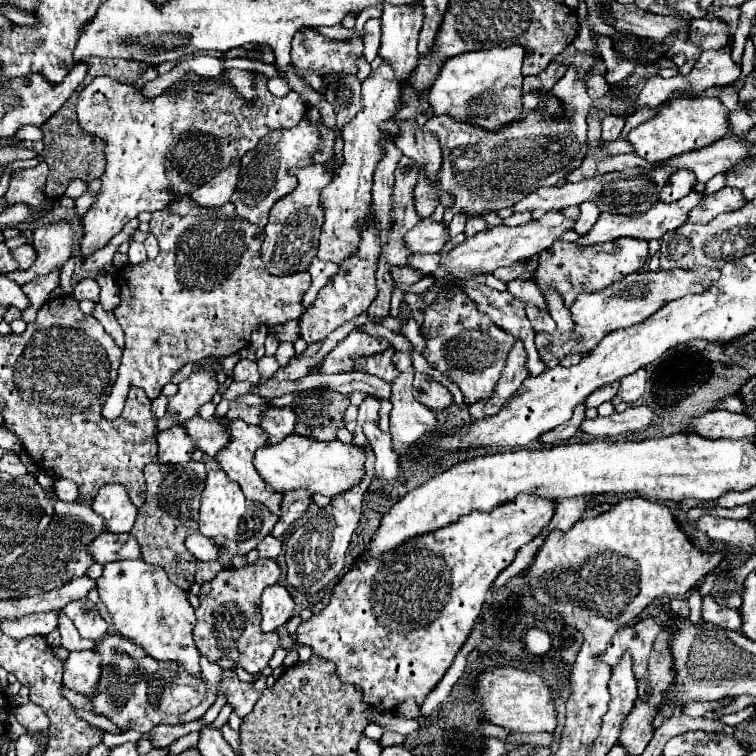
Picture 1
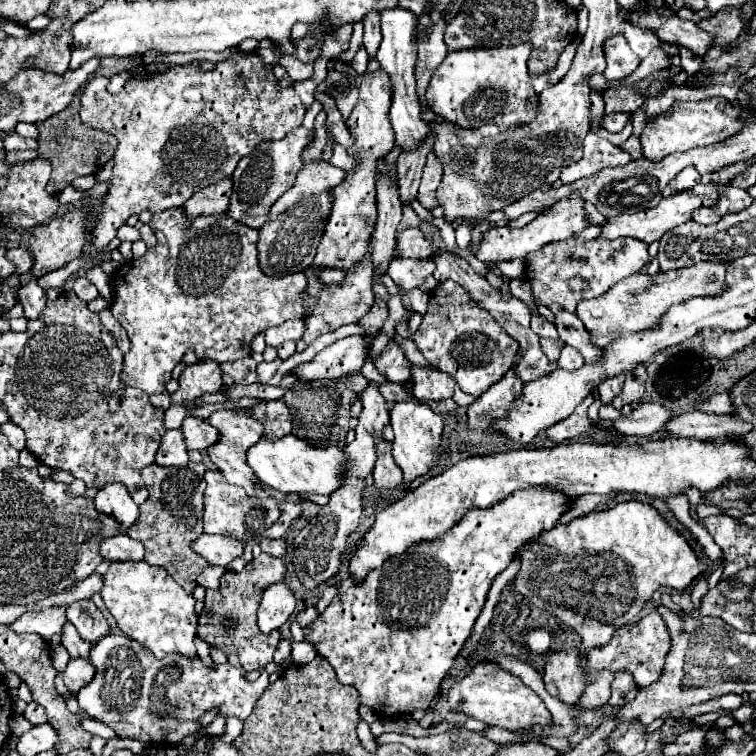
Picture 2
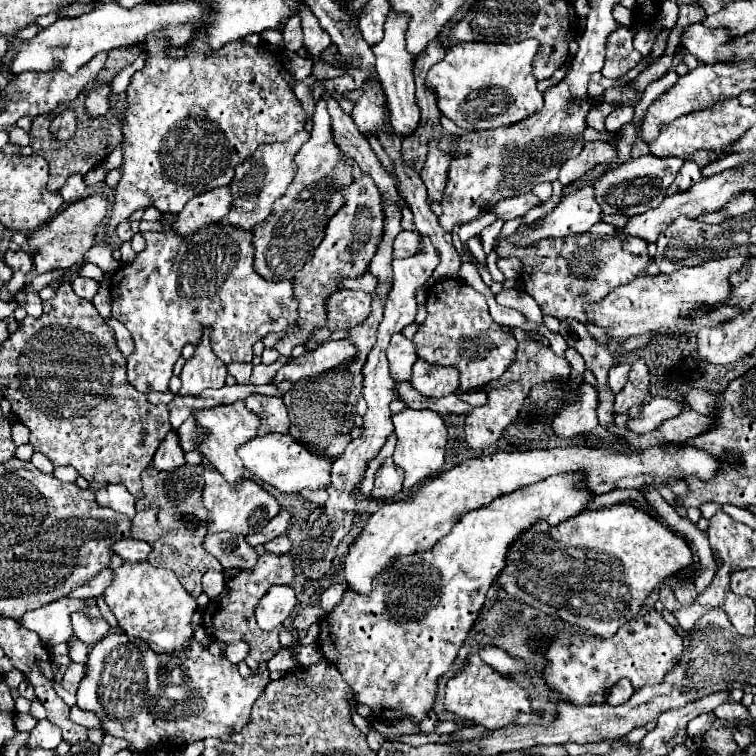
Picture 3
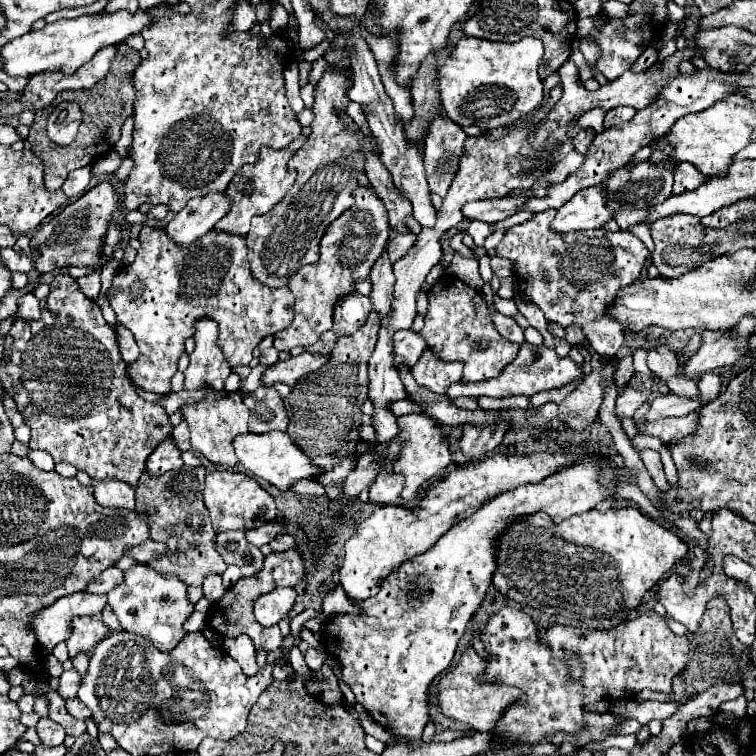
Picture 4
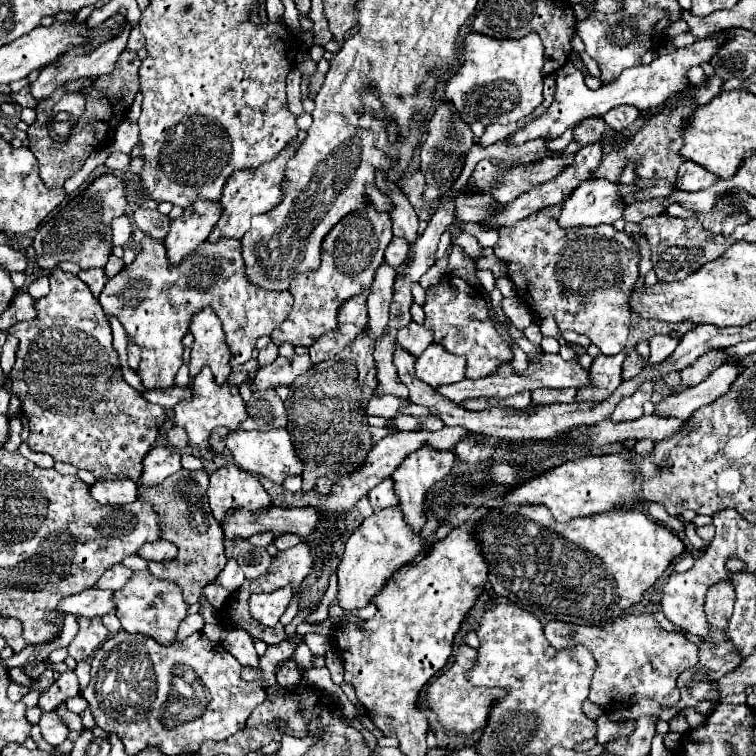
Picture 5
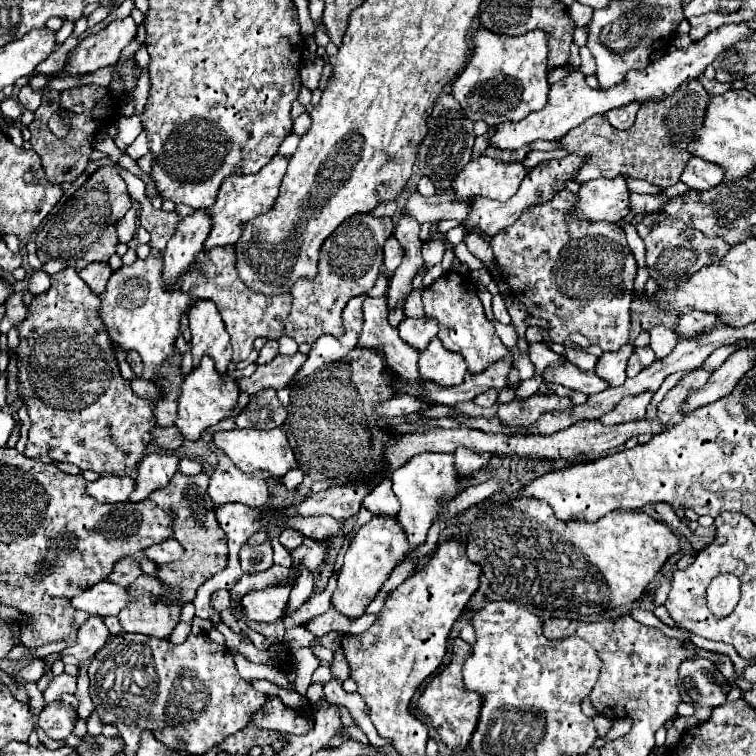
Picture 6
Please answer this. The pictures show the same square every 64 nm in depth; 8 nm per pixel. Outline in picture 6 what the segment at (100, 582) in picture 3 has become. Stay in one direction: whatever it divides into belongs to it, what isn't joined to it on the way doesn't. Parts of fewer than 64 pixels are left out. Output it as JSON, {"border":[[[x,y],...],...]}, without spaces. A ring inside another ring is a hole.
{"border":[[[140,550],[138,554],[134,554],[132,558],[120,560],[120,562],[116,564],[116,568],[112,570],[112,576],[108,576],[106,580],[112,582],[112,584],[118,584],[118,586],[128,586],[128,584],[132,584],[132,582],[142,574],[142,570],[140,570],[140,566],[138,566],[138,562],[136,562],[138,558],[144,558],[142,550]]]}

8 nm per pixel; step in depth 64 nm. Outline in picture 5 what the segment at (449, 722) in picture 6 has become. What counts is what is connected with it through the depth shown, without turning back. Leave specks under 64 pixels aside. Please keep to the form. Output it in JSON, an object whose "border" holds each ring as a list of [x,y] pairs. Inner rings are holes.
{"border":[[[460,644],[452,668],[446,670],[438,680],[434,680],[428,690],[428,706],[438,716],[438,722],[444,728],[456,730],[464,736],[470,736],[474,730],[484,726],[488,722],[488,708],[492,708],[490,704],[496,704],[496,700],[504,696],[504,690],[500,688],[474,688],[466,678],[466,672],[468,668],[472,668],[472,664],[476,664],[476,650],[468,644]]]}

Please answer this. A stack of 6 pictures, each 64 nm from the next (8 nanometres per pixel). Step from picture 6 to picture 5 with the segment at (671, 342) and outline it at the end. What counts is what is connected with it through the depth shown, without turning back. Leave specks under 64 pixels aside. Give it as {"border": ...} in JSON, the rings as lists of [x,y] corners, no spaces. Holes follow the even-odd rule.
{"border":[[[656,334],[650,338],[650,358],[648,358],[648,364],[650,366],[656,366],[656,364],[662,364],[666,358],[672,356],[674,348],[676,348],[676,340],[670,338],[668,334]]]}

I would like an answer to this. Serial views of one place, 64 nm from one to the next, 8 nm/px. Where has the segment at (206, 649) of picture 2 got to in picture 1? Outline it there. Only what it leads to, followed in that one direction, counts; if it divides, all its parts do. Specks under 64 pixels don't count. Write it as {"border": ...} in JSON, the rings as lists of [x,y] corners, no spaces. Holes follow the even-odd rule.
{"border":[[[200,654],[200,667],[202,677],[207,683],[207,698],[196,708],[182,714],[183,723],[188,723],[203,716],[208,708],[216,701],[218,686],[221,680],[222,669],[216,663],[210,662],[205,656]]]}

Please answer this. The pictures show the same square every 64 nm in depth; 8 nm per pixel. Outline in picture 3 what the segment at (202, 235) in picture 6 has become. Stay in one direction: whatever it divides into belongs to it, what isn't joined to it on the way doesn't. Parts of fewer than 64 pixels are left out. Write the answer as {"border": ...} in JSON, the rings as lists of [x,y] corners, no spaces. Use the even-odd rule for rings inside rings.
{"border":[[[212,188],[208,192],[196,194],[196,198],[188,200],[184,210],[178,214],[174,228],[178,234],[188,236],[204,224],[222,220],[230,212],[230,204],[230,188]]]}

